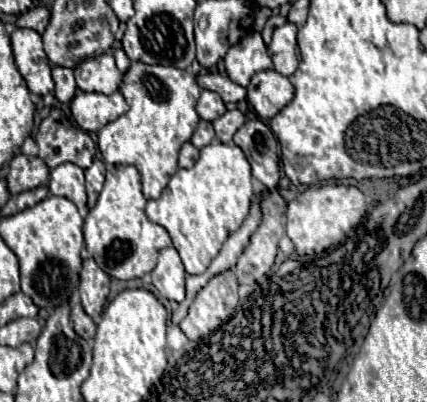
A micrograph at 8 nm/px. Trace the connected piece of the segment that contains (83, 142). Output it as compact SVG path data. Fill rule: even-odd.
M59 106L53 108L41 122L35 142L39 148L39 158L51 170L65 162L89 168L97 154L97 144L93 138L85 130L79 130L79 126L75 126Z

